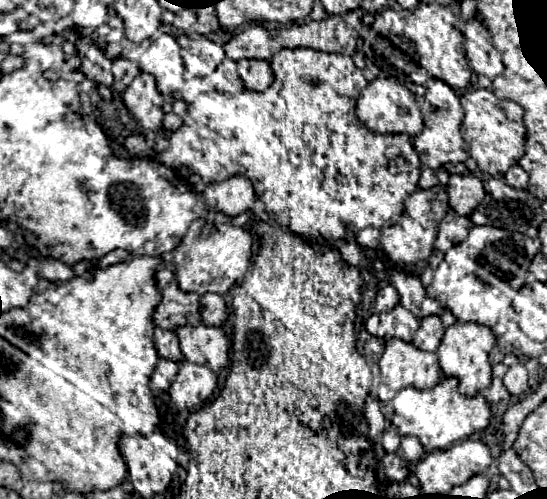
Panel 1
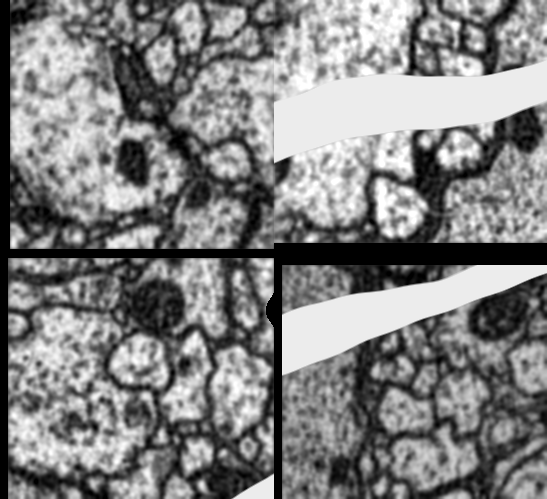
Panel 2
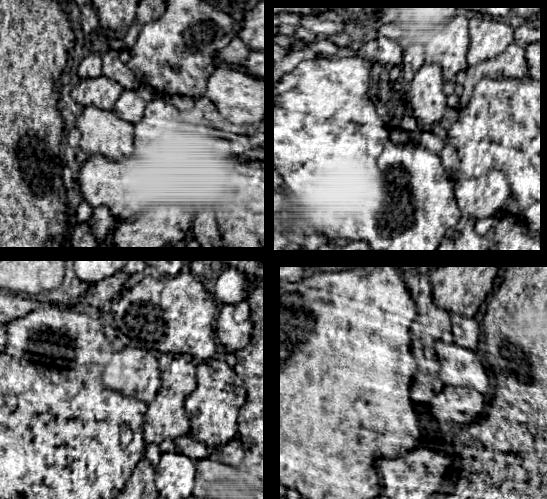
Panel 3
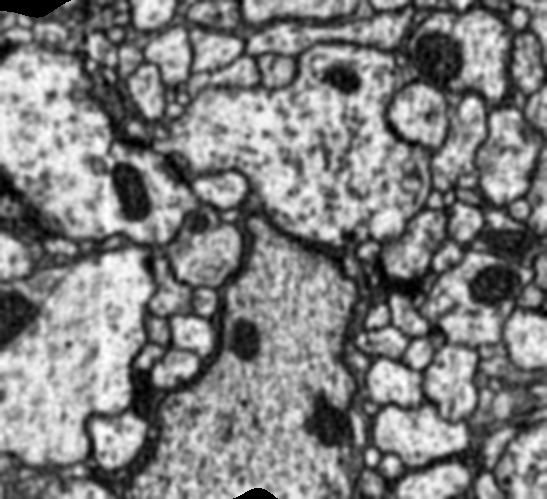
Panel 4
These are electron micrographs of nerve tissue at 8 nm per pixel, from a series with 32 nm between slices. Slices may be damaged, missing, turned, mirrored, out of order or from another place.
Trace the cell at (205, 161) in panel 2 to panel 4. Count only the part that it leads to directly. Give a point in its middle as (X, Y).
(227, 191)

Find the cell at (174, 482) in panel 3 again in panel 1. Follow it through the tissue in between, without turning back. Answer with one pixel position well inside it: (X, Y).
(466, 191)

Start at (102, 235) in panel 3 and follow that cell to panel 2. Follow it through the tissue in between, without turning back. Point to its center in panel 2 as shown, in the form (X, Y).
(399, 495)

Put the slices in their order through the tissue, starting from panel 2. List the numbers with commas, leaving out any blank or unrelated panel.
2, 1, 4, 3

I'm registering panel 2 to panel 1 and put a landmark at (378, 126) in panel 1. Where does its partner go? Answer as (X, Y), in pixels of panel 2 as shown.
(126, 377)

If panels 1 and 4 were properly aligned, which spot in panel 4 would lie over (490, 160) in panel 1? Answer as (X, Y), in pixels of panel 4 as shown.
(497, 191)

